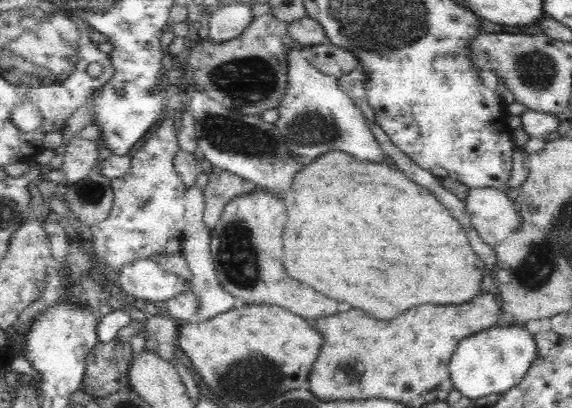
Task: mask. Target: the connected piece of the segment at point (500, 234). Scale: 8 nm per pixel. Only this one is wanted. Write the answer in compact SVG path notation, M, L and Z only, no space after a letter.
M468 187L468 191L469 194L467 194L467 198L465 198L464 202L465 210L470 216L473 228L479 233L482 241L493 247L496 247L503 241L506 241L517 230L517 227L522 221L522 218L517 213L517 206L515 205L515 202L509 200L504 189L493 187Z

